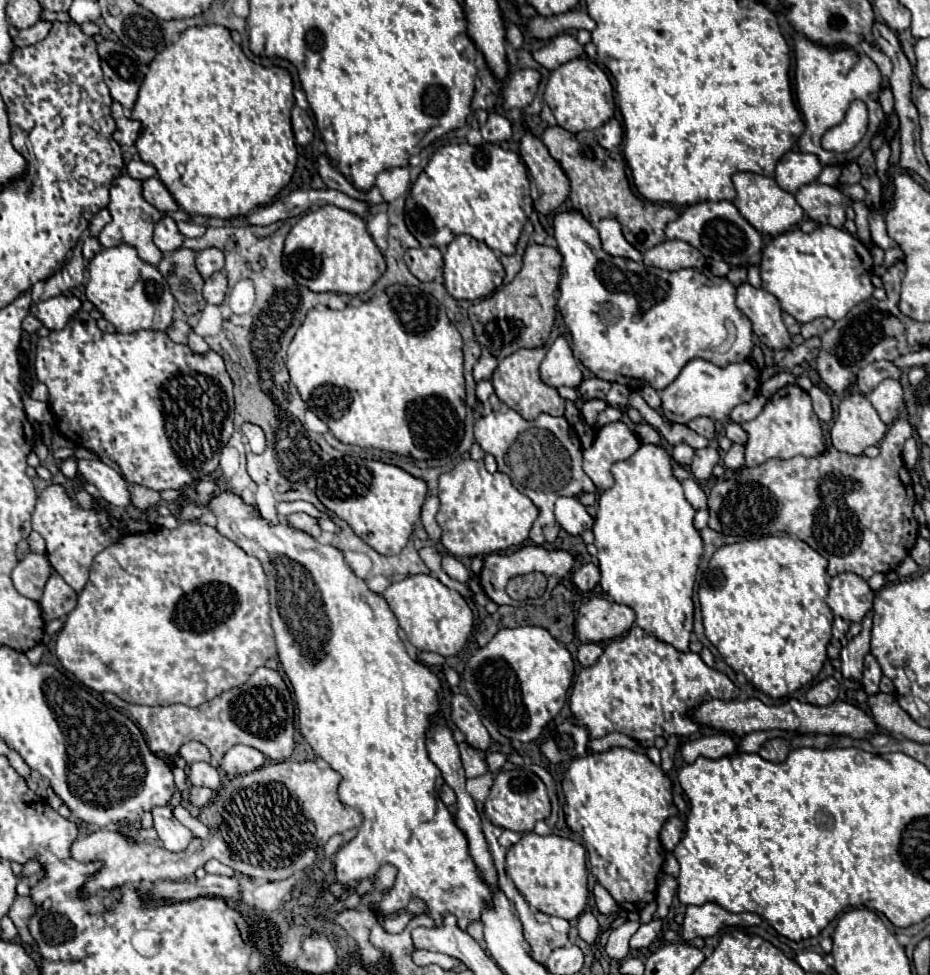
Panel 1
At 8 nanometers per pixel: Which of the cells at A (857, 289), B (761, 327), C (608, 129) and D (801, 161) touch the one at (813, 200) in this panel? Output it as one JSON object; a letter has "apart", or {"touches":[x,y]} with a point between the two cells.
{"A":{"touches":[831,225]},"B":"apart","C":"apart","D":{"touches":[804,185]}}

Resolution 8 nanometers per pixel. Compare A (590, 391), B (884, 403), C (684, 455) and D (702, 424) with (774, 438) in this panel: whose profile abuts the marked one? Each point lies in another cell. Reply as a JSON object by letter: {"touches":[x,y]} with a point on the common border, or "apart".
{"A":"apart","B":"apart","C":"apart","D":"apart"}

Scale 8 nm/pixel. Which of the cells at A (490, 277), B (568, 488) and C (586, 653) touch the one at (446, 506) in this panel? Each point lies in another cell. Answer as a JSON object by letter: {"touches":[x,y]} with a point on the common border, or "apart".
{"A":"apart","B":{"touches":[525,495]},"C":"apart"}

